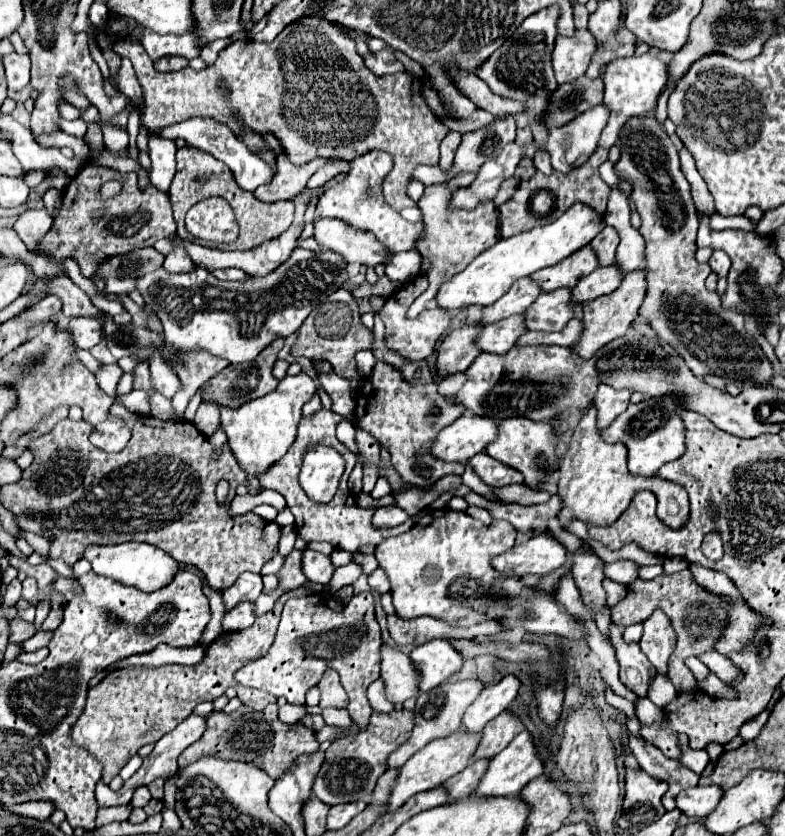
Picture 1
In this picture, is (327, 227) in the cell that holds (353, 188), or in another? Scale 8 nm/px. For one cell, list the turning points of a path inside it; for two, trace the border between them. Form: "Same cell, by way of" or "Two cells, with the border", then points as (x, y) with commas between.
Two cells, with the border (316, 218), (339, 218), (341, 221), (347, 222), (347, 225), (355, 226), (357, 229), (366, 229), (374, 233), (374, 236), (389, 252), (383, 263)

